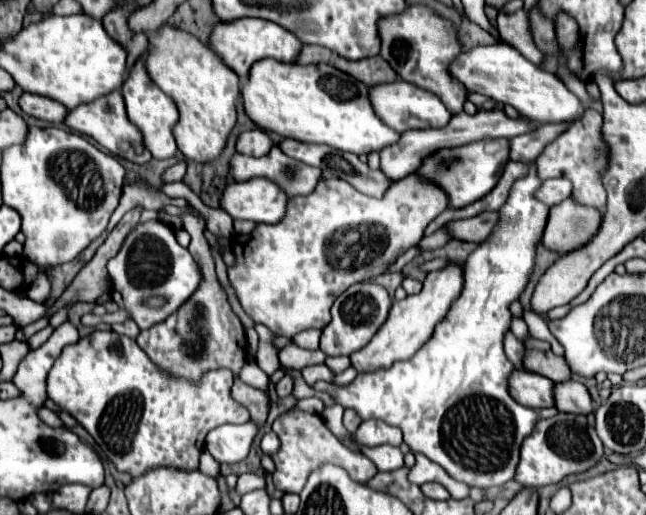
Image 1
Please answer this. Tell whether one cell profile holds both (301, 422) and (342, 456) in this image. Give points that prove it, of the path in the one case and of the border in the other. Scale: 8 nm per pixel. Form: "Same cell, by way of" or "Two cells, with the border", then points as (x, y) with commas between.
Same cell, by way of (326, 444)

